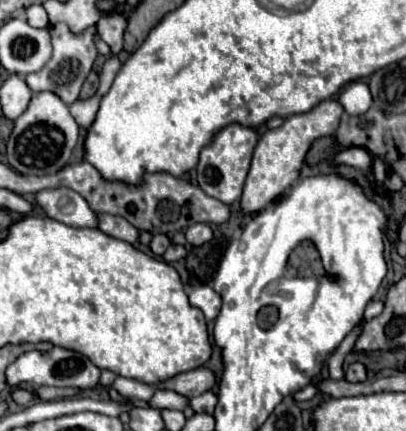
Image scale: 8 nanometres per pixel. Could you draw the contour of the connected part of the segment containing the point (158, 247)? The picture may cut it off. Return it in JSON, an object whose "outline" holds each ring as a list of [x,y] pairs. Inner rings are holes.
{"outline":[[[153,235],[151,243],[149,243],[149,247],[151,247],[151,251],[153,251],[155,255],[163,255],[169,245],[171,245],[171,239],[169,239],[167,235]]]}

